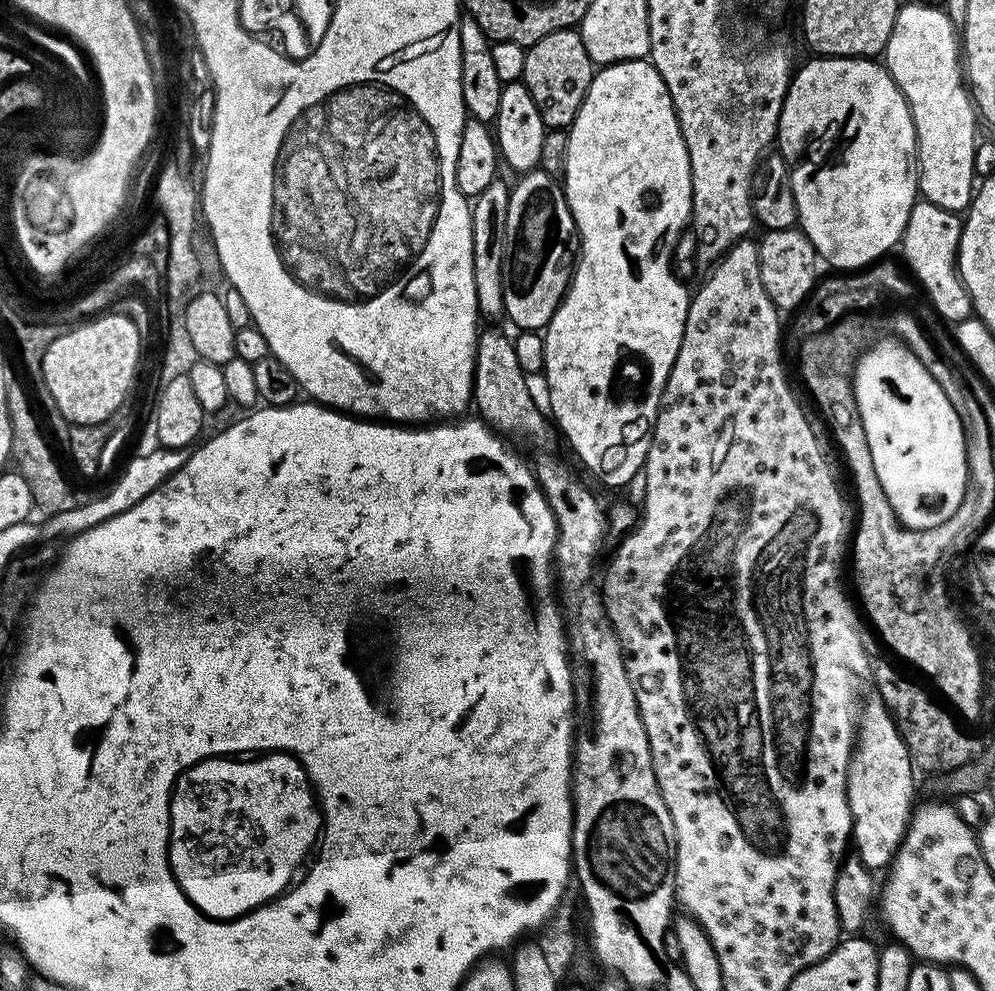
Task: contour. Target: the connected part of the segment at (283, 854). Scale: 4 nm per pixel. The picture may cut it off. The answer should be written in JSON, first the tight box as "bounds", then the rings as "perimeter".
{"bounds":[168,751,322,922],"perimeter":[[[274,751],[255,758],[203,760],[183,772],[172,789],[168,823],[172,877],[197,910],[211,920],[223,922],[237,920],[284,895],[293,883],[292,875],[321,839],[322,809],[303,764],[290,752]]]}

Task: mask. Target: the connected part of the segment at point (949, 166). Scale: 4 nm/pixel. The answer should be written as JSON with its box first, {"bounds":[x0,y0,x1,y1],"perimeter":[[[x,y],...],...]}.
{"bounds":[882,4,978,214],"perimeter":[[[907,4],[901,7],[900,13],[896,15],[894,22],[894,30],[890,34],[890,42],[882,53],[883,63],[888,69],[888,73],[894,78],[894,82],[900,87],[900,92],[906,98],[908,108],[912,111],[912,121],[916,127],[916,154],[918,157],[918,192],[923,199],[928,200],[934,206],[942,206],[942,210],[950,210],[957,214],[963,213],[968,205],[972,203],[974,195],[974,177],[975,172],[975,152],[978,143],[976,136],[976,120],[978,121],[978,109],[970,95],[969,89],[966,87],[965,77],[962,75],[962,44],[958,39],[957,25],[952,23],[952,20],[944,11],[943,7],[932,4]]]}

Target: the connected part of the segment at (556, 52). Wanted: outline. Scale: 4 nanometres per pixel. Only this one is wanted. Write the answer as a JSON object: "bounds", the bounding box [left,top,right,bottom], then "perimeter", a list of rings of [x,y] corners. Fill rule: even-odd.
{"bounds":[522,27,593,129],"perimeter":[[[575,27],[554,30],[546,38],[527,48],[522,83],[530,90],[534,106],[538,106],[538,114],[542,114],[545,129],[571,128],[586,98],[586,90],[590,90],[593,75],[592,59],[590,54],[586,54],[586,46]]]}

